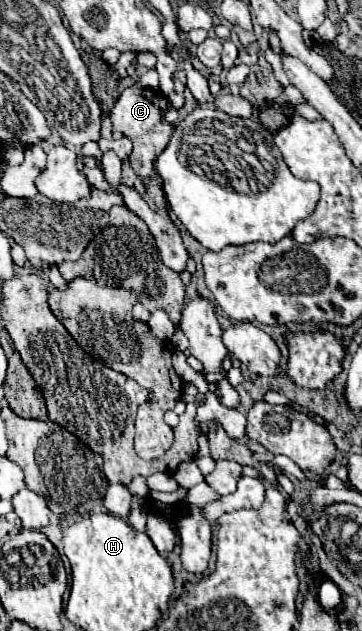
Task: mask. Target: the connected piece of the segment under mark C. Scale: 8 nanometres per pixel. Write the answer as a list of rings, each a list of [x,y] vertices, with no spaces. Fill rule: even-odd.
[[[125,88],[123,94],[119,96],[119,100],[115,102],[113,110],[111,110],[111,120],[113,126],[117,130],[123,132],[123,136],[127,136],[133,142],[133,150],[129,154],[129,162],[137,174],[137,178],[143,182],[143,186],[147,188],[153,204],[157,206],[157,212],[165,214],[167,212],[167,198],[163,194],[163,182],[153,166],[157,154],[161,154],[161,150],[165,150],[165,146],[169,144],[175,128],[173,124],[167,124],[163,118],[169,110],[169,100],[157,90],[151,88]]]

